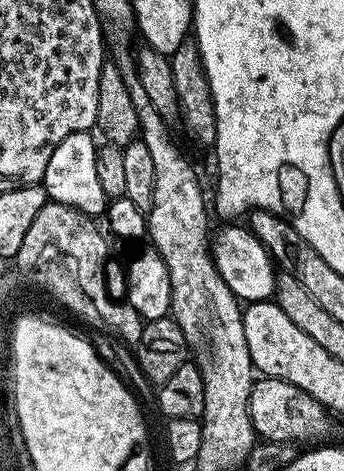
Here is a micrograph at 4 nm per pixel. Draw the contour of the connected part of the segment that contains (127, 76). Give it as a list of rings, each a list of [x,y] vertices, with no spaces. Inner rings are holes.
[[[122,55],[116,59],[116,66],[122,73],[122,80],[126,83],[126,89],[132,99],[132,105],[138,114],[138,130],[144,145],[148,145],[148,153],[152,157],[152,166],[156,169],[156,185],[152,193],[150,210],[148,212],[148,239],[153,250],[160,253],[164,265],[168,271],[170,279],[218,279],[222,276],[216,268],[211,252],[208,250],[208,231],[206,235],[206,199],[202,196],[202,187],[198,184],[198,175],[194,172],[194,167],[182,156],[180,148],[174,144],[174,139],[170,136],[167,120],[156,113],[152,101],[148,101],[148,93],[144,91],[144,85],[138,72],[134,59],[130,55]]]

